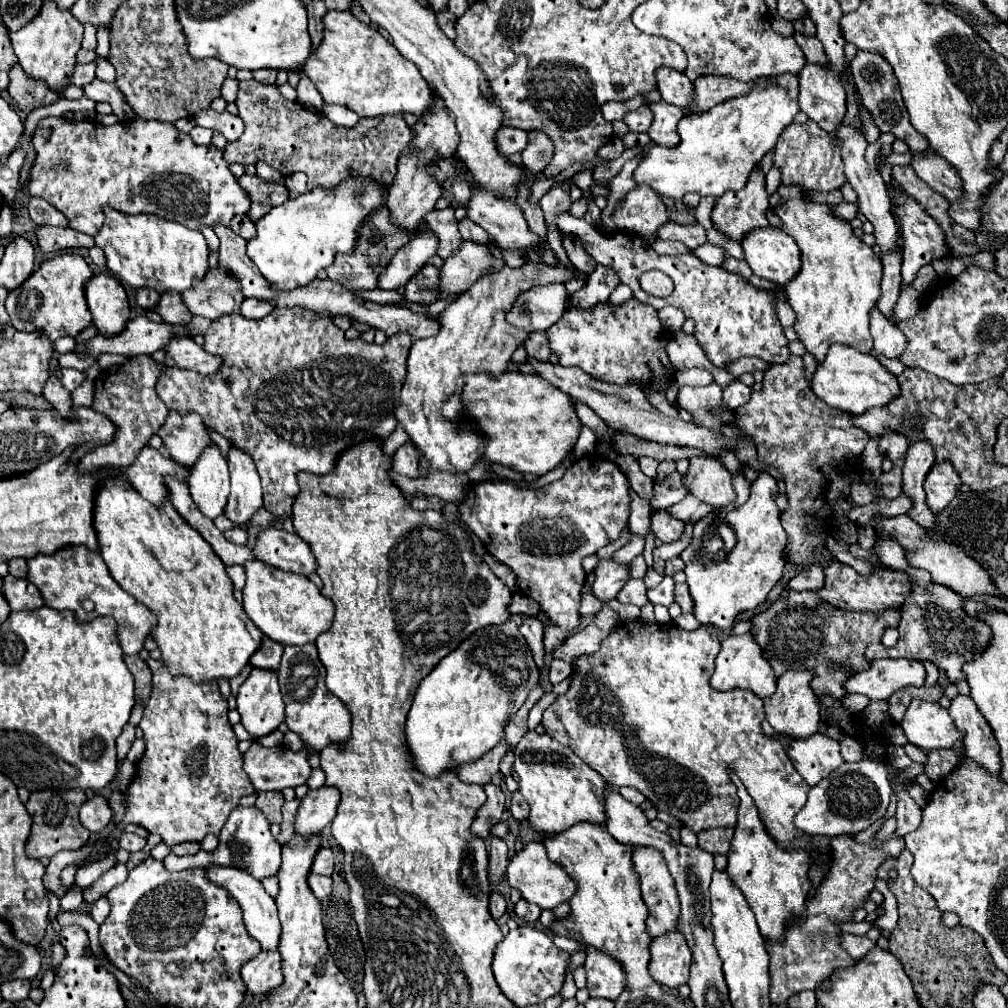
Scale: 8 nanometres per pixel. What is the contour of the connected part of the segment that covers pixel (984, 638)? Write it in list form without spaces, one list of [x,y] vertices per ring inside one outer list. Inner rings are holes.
[[[913,584],[913,596],[905,600],[901,606],[901,622],[899,622],[899,642],[893,648],[885,648],[883,644],[869,644],[867,658],[915,658],[929,660],[937,668],[943,668],[951,682],[963,680],[963,664],[973,660],[977,652],[981,652],[989,638],[991,630],[987,624],[981,624],[977,618],[969,618],[963,612],[963,598],[949,590],[947,586],[933,584],[929,588],[919,588]]]

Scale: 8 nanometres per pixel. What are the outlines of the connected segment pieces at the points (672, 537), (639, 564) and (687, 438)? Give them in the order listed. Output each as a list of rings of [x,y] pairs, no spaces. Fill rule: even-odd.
[[[655,510],[651,516],[651,528],[661,542],[675,542],[683,534],[683,522],[669,510]]]
[[[642,555],[635,557],[629,564],[632,579],[643,578],[647,571],[647,565]]]
[[[545,362],[543,364],[543,378],[551,384],[555,384],[559,390],[563,390],[565,394],[569,394],[571,398],[587,404],[597,416],[601,416],[607,426],[613,432],[629,432],[637,438],[645,438],[645,440],[653,440],[659,444],[675,444],[675,446],[695,446],[707,454],[721,454],[725,448],[735,446],[735,430],[731,430],[731,426],[725,426],[725,440],[717,440],[713,432],[695,426],[693,422],[685,422],[683,418],[669,418],[663,412],[659,412],[655,406],[651,406],[651,402],[647,400],[645,392],[639,386],[619,386],[619,384],[609,384],[609,382],[601,382],[595,380],[593,376],[589,376],[587,372],[581,372],[581,368],[565,368],[561,364],[551,364]]]

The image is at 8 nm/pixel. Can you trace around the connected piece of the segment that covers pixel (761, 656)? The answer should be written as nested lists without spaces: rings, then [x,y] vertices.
[[[747,632],[743,636],[731,634],[721,642],[721,652],[715,658],[715,672],[711,676],[711,686],[715,690],[747,688],[747,690],[753,690],[757,696],[765,698],[777,690],[775,684],[777,684],[777,676],[775,676],[771,664],[765,660],[765,652],[761,652],[761,646],[753,640],[751,632]]]

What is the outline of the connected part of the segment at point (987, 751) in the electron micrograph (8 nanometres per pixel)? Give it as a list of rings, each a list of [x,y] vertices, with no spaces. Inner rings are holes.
[[[955,696],[951,700],[949,712],[957,724],[959,730],[965,730],[965,756],[973,758],[975,762],[983,764],[993,774],[999,774],[999,748],[997,740],[993,738],[993,730],[989,728],[989,722],[985,716],[981,716],[981,710],[973,704],[971,696]]]

